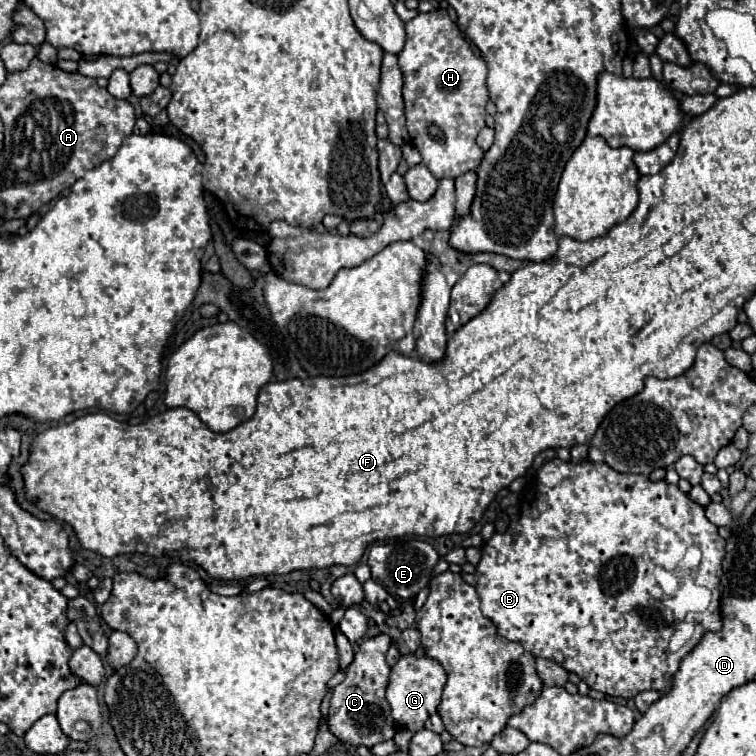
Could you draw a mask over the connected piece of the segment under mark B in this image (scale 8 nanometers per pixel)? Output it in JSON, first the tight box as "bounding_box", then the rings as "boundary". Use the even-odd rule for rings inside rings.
{"bounding_box":[475,458,725,698],"boundary":[[[559,458],[545,462],[545,466],[537,472],[537,480],[533,484],[533,488],[529,488],[525,502],[523,502],[523,516],[519,518],[519,522],[511,524],[507,528],[507,532],[503,534],[495,534],[491,540],[487,540],[481,548],[481,562],[477,564],[475,576],[477,576],[477,592],[481,598],[481,610],[487,618],[491,618],[497,624],[497,630],[501,636],[505,636],[511,642],[521,644],[525,650],[529,650],[533,656],[543,656],[549,658],[557,664],[561,664],[567,672],[575,672],[589,688],[603,692],[607,696],[615,696],[615,698],[635,698],[635,694],[643,692],[643,690],[667,690],[673,682],[673,676],[679,668],[679,662],[701,642],[705,632],[717,632],[721,628],[721,612],[719,612],[719,594],[715,592],[715,600],[707,606],[705,612],[701,612],[701,620],[695,620],[695,634],[693,638],[677,652],[667,654],[665,648],[669,644],[669,636],[671,636],[671,612],[667,612],[661,604],[651,604],[651,600],[659,600],[665,598],[665,594],[661,592],[661,588],[657,586],[655,580],[655,568],[663,568],[665,566],[665,558],[663,554],[667,554],[671,544],[683,544],[685,548],[689,548],[691,544],[697,546],[701,550],[701,554],[717,554],[717,566],[709,564],[709,562],[701,562],[699,570],[721,570],[721,560],[725,556],[725,540],[719,536],[717,526],[711,524],[705,518],[705,510],[703,506],[695,504],[687,494],[683,494],[677,486],[667,484],[665,480],[659,482],[651,482],[647,476],[643,474],[621,474],[615,472],[611,466],[607,464],[591,464],[591,462],[583,462],[583,464],[573,464],[573,462],[561,462]]]}

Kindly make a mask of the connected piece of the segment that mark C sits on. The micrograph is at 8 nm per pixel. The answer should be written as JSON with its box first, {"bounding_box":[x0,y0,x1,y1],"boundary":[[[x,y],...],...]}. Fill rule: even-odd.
{"bounding_box":[327,634,395,748],"boundary":[[[385,634],[365,640],[359,646],[359,652],[355,654],[353,662],[349,664],[345,680],[333,688],[327,722],[331,734],[335,734],[341,742],[371,748],[395,736],[395,720],[391,718],[391,708],[385,700],[385,688],[389,682],[389,666],[385,662],[385,652],[389,644],[391,640]]]}

